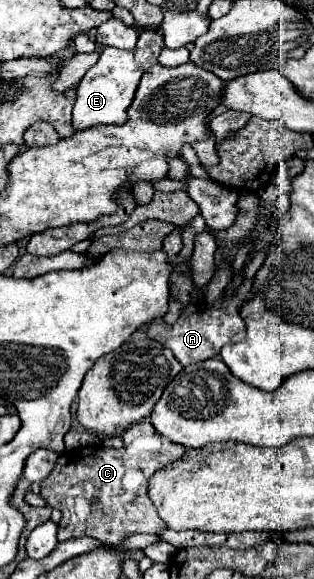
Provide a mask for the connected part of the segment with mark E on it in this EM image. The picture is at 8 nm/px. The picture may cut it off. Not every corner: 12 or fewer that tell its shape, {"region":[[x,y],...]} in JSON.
{"region":[[160,33],[136,49],[104,47],[76,87],[74,131],[122,125]]}

